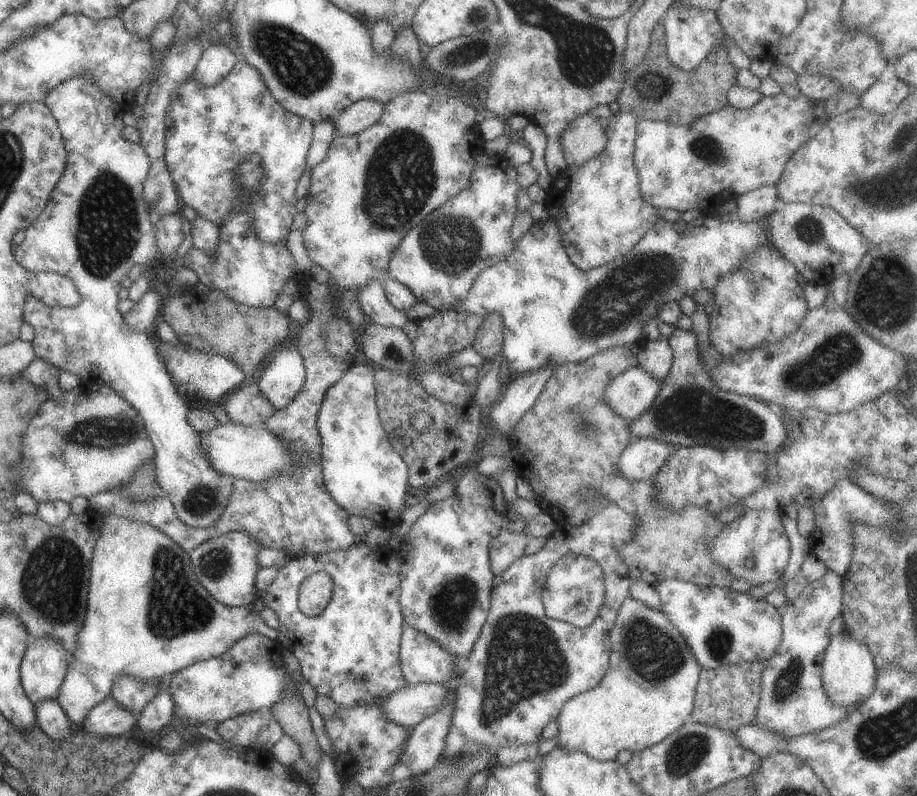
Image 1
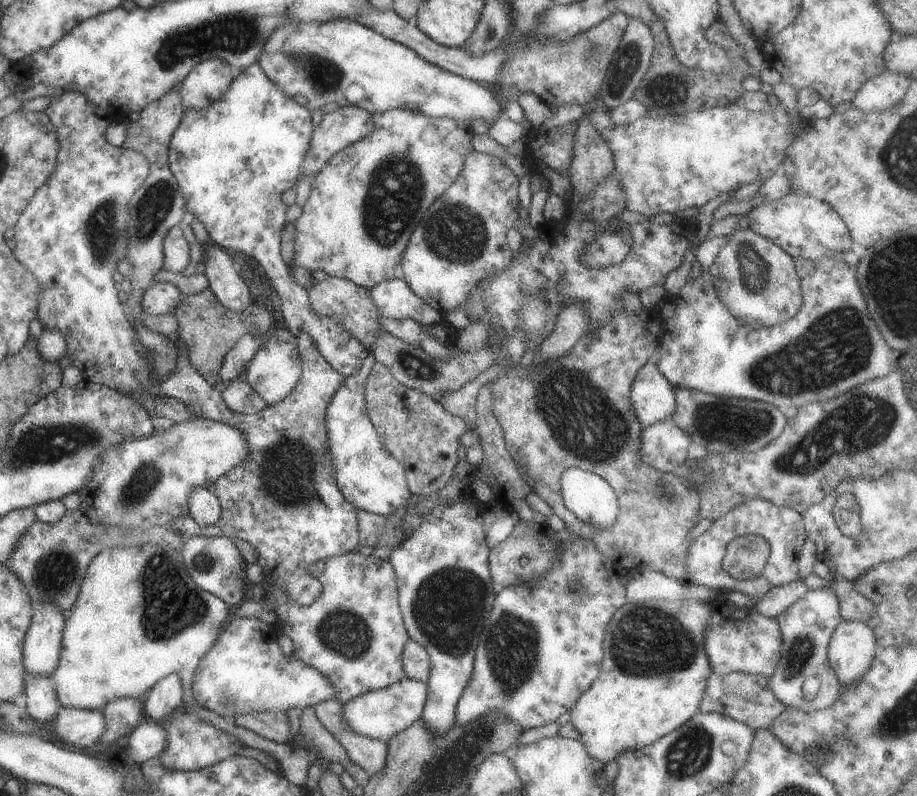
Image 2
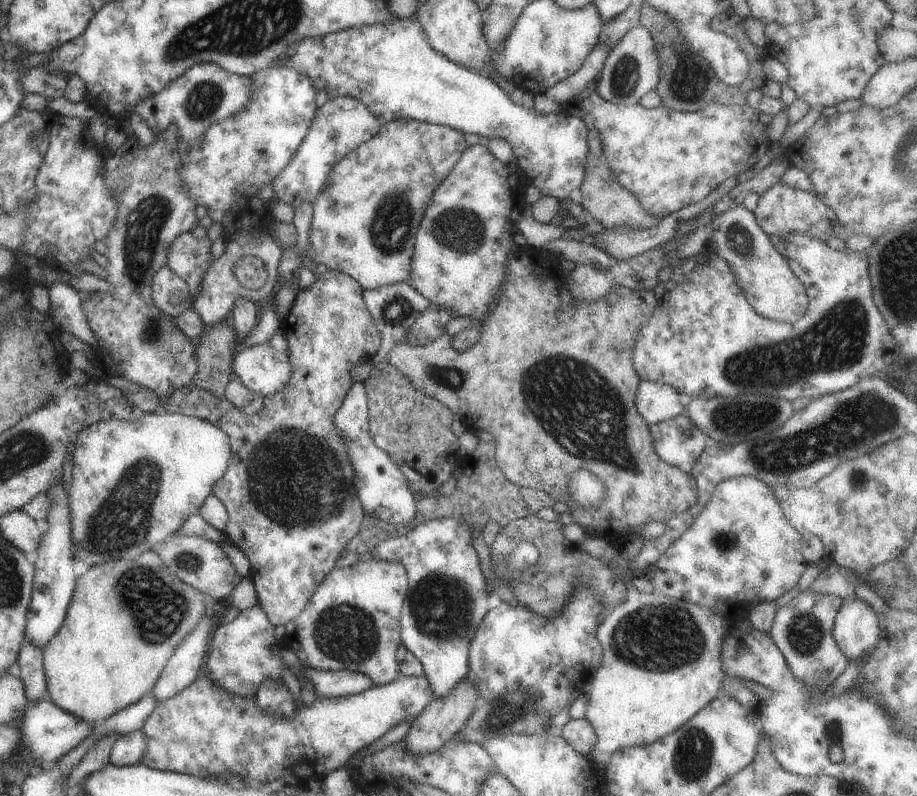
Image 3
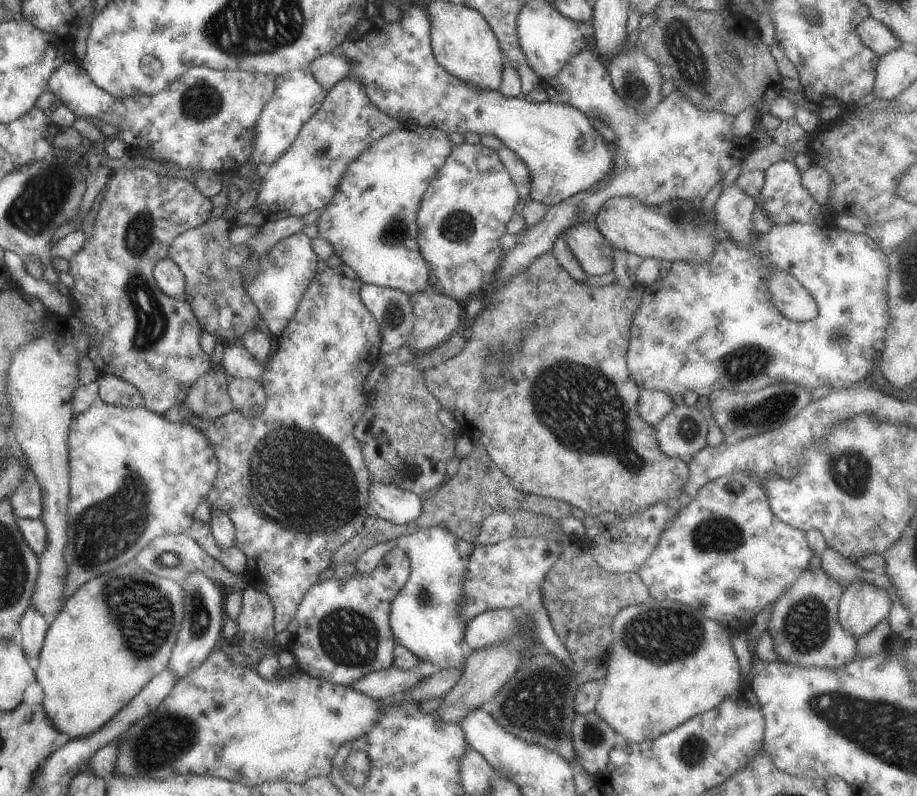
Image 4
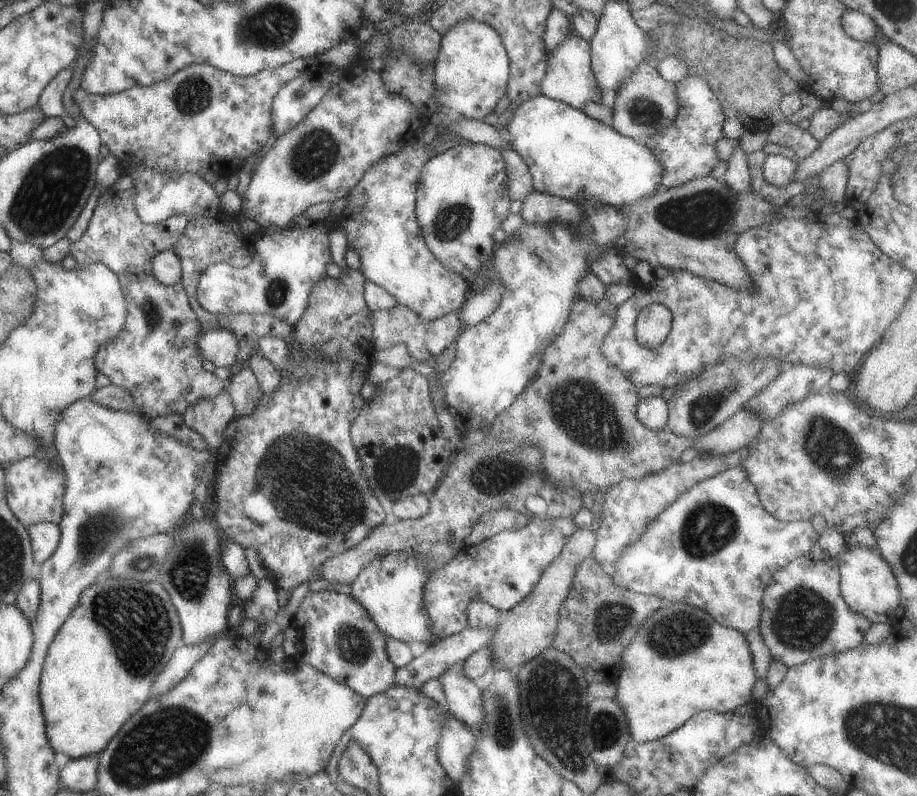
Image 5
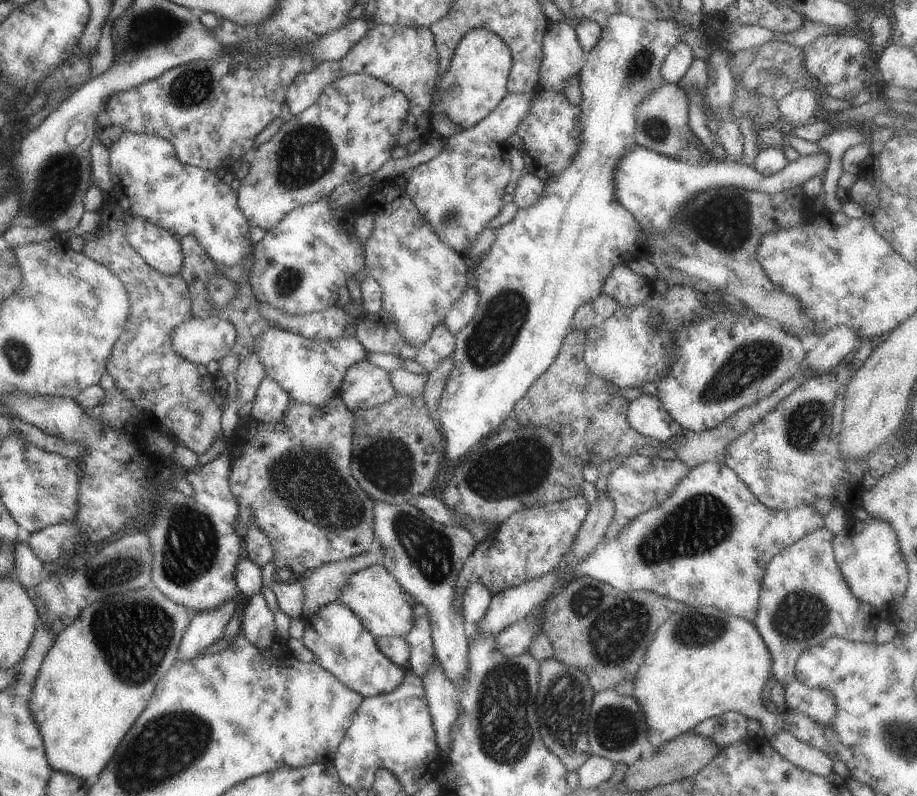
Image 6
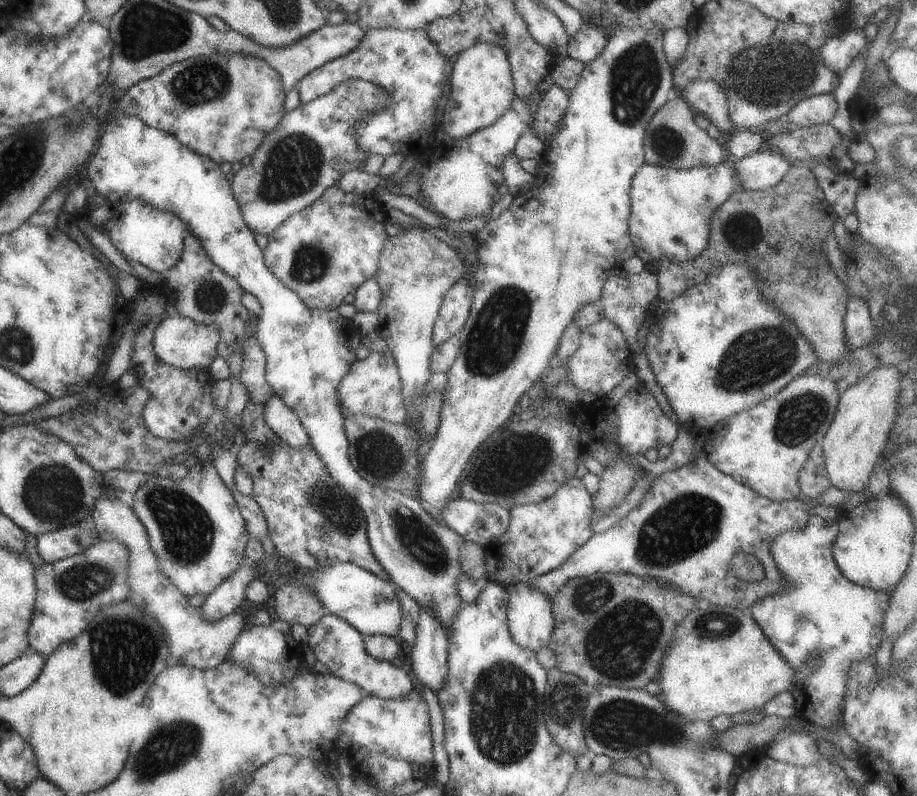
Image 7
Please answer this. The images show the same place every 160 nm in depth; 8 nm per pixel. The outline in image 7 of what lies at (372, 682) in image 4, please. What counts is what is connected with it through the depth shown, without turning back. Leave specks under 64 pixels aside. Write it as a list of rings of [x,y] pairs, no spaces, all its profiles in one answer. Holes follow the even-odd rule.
[[[704,455],[698,456],[687,464],[656,476],[640,503],[621,520],[603,532],[592,533],[587,542],[571,553],[557,568],[536,576],[528,583],[533,589],[551,599],[568,580],[596,572],[629,573],[662,581],[680,593],[697,599],[701,604],[733,607],[747,612],[756,600],[772,595],[786,585],[786,579],[773,562],[770,544],[779,533],[801,528],[811,515],[810,508],[811,506],[799,498],[769,500],[747,485],[739,484],[729,475],[719,472]],[[735,553],[753,555],[764,570],[763,578],[747,582],[732,575],[729,561]]]

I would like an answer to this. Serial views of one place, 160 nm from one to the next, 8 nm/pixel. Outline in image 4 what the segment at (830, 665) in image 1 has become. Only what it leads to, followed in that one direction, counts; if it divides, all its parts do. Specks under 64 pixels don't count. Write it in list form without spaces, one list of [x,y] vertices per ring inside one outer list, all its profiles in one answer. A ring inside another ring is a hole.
[[[853,581],[838,598],[838,623],[844,631],[859,638],[888,615],[889,607],[890,596],[883,589]]]

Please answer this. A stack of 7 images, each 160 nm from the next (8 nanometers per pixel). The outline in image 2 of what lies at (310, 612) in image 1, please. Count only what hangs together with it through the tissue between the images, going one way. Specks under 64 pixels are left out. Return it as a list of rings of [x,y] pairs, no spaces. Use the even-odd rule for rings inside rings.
[[[305,332],[296,335],[296,350],[300,362],[300,378],[298,384],[283,400],[275,404],[266,405],[254,414],[232,412],[220,398],[220,388],[207,383],[191,368],[179,349],[179,358],[175,372],[158,383],[151,383],[143,388],[143,402],[151,401],[157,397],[166,397],[177,400],[194,418],[208,419],[209,421],[227,424],[243,434],[247,444],[247,459],[237,464],[231,471],[225,472],[218,480],[211,483],[210,489],[218,498],[222,515],[215,524],[207,527],[198,526],[188,515],[177,516],[167,524],[167,528],[179,532],[176,547],[185,544],[189,538],[227,537],[239,539],[249,543],[255,553],[257,564],[263,570],[263,580],[269,582],[273,592],[285,592],[285,596],[295,602],[297,606],[308,606],[315,603],[321,594],[319,580],[316,580],[307,569],[319,560],[343,555],[358,549],[357,537],[357,510],[353,504],[343,499],[337,484],[333,482],[331,473],[331,456],[327,449],[327,434],[325,431],[325,412],[327,404],[339,389],[344,377],[336,372],[317,352],[311,336]]]

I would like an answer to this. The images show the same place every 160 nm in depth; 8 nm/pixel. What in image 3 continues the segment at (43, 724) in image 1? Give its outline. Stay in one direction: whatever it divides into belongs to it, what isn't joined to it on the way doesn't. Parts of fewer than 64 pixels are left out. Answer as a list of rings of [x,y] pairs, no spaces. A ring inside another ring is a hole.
[[[25,640],[19,648],[15,663],[16,674],[23,684],[25,699],[35,702],[46,698],[45,674],[42,668],[41,648]]]

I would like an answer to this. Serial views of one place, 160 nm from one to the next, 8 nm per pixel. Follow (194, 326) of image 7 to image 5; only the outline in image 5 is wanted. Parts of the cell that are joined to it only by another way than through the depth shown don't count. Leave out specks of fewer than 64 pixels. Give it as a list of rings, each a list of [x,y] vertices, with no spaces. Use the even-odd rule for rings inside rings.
[[[201,329],[195,342],[201,360],[205,358],[213,366],[221,366],[231,371],[235,368],[238,344],[227,329]]]

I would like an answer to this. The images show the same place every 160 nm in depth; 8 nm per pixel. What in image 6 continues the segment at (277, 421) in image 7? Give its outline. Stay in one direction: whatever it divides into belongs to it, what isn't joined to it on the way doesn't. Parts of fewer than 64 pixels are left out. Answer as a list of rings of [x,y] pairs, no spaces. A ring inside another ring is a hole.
[[[265,375],[258,384],[249,416],[262,423],[277,422],[285,414],[289,399],[287,393]]]

